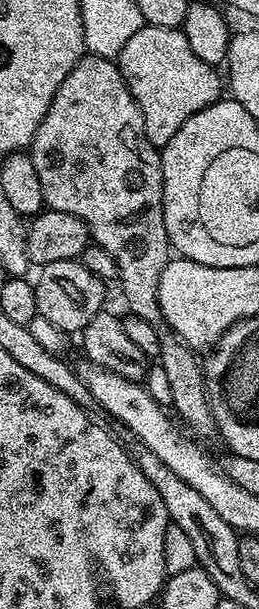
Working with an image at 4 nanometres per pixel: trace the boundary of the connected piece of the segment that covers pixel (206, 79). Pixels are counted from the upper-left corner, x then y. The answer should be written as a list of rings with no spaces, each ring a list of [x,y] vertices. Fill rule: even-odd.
[[[143,26],[127,45],[123,45],[121,54],[115,60],[121,68],[121,76],[139,109],[143,113],[143,129],[147,133],[147,141],[155,148],[163,148],[171,137],[185,122],[195,113],[207,109],[212,103],[217,102],[223,95],[223,79],[217,76],[218,68],[207,61],[199,61],[187,45],[187,37],[184,30],[175,27],[151,27]]]

